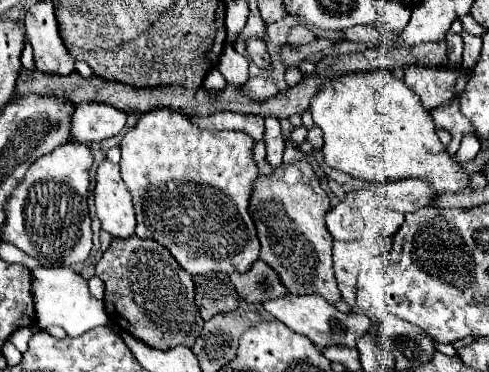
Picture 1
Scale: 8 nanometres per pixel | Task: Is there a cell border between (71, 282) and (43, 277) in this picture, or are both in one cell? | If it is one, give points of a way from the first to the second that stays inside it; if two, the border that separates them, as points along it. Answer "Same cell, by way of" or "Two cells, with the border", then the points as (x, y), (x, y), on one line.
Same cell, by way of (57, 282)

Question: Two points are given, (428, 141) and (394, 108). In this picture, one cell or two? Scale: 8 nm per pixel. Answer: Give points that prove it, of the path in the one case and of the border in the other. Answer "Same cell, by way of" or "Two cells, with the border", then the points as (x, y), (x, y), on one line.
Same cell, by way of (421, 138)

